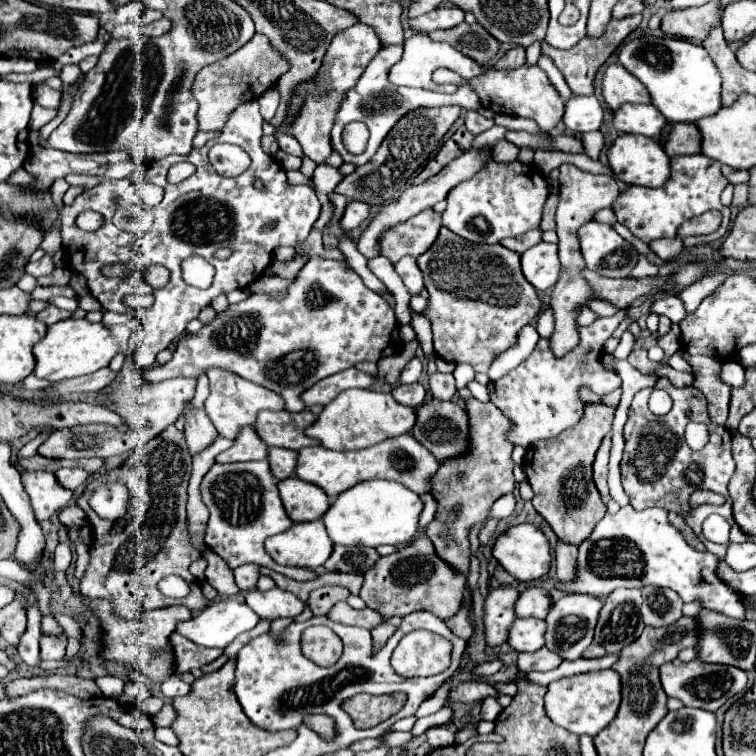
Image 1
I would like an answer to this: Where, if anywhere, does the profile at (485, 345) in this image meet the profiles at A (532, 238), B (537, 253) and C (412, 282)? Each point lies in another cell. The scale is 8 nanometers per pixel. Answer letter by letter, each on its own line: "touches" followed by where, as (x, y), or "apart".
A: touches (509, 249)
B: touches (524, 275)
C: touches (421, 271)

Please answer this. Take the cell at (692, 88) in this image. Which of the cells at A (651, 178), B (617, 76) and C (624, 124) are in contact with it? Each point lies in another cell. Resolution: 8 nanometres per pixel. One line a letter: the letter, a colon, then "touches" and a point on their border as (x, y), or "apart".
A: apart
B: touches (637, 79)
C: touches (660, 112)

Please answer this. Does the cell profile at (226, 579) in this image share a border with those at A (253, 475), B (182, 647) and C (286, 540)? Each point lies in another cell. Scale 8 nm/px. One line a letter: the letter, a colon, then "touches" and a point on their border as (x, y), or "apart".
A: touches (221, 557)
B: apart
C: apart

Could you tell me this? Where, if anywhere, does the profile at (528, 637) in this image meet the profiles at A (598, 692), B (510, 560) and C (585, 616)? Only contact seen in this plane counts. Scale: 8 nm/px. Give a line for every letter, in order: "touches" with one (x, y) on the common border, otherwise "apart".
A: apart
B: apart
C: touches (544, 632)

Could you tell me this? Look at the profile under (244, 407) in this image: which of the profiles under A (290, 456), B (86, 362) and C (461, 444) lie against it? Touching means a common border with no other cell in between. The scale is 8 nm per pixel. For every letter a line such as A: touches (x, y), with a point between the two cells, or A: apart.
A: apart
B: apart
C: apart

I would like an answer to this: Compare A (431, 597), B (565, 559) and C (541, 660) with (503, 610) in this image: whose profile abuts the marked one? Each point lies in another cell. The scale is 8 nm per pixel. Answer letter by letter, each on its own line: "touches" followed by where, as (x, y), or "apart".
A: apart
B: apart
C: apart

